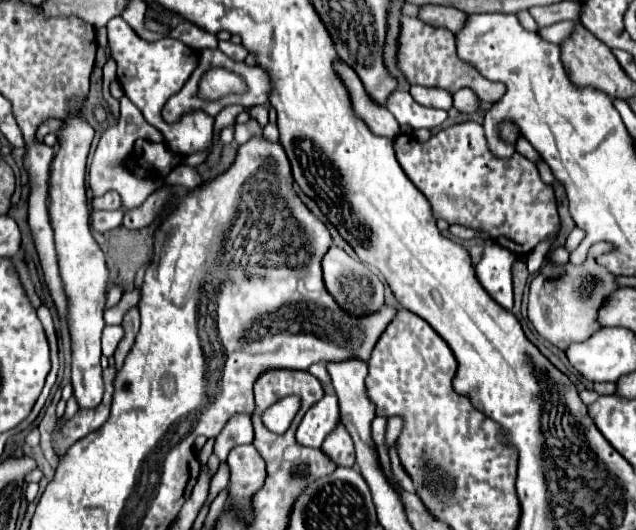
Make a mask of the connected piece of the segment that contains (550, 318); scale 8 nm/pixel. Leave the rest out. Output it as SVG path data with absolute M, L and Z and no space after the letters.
M587 260L583 266L545 264L531 282L529 320L545 340L561 350L567 350L571 342L583 342L601 328L595 324L597 310L615 288L615 276L609 270L603 270L603 266L595 264L595 260Z

